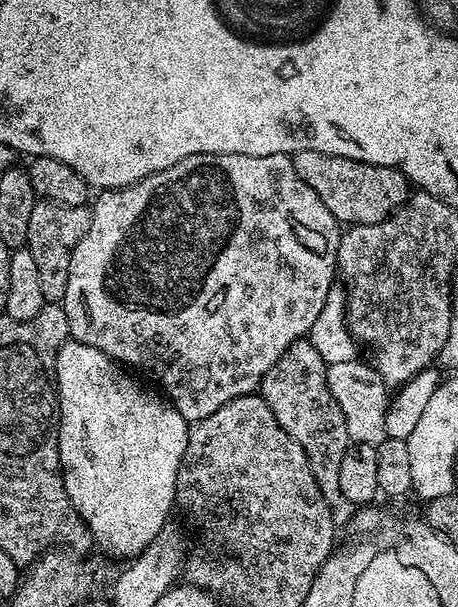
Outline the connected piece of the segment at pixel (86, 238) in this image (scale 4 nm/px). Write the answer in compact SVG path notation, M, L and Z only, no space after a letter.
M198 153L173 163L173 167L163 169L160 173L124 185L121 189L108 189L98 196L99 202L91 209L89 231L85 231L81 243L77 243L71 256L69 283L61 302L67 316L68 334L89 347L97 347L97 351L109 355L120 366L132 370L151 369L156 383L160 385L158 388L164 394L171 393L167 394L171 404L189 423L213 415L213 411L234 397L254 394L260 388L263 376L275 362L296 341L306 338L315 328L315 320L329 300L327 292L331 289L331 280L337 277L341 225L329 207L317 199L317 191L313 191L309 183L303 182L297 171L293 171L288 154Z

